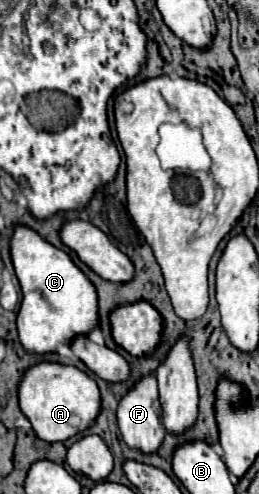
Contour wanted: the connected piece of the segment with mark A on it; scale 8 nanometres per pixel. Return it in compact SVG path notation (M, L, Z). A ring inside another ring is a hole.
M42 361L24 371L18 383L18 403L32 423L34 433L48 443L66 441L68 437L92 425L100 411L100 391L96 381L74 365Z

